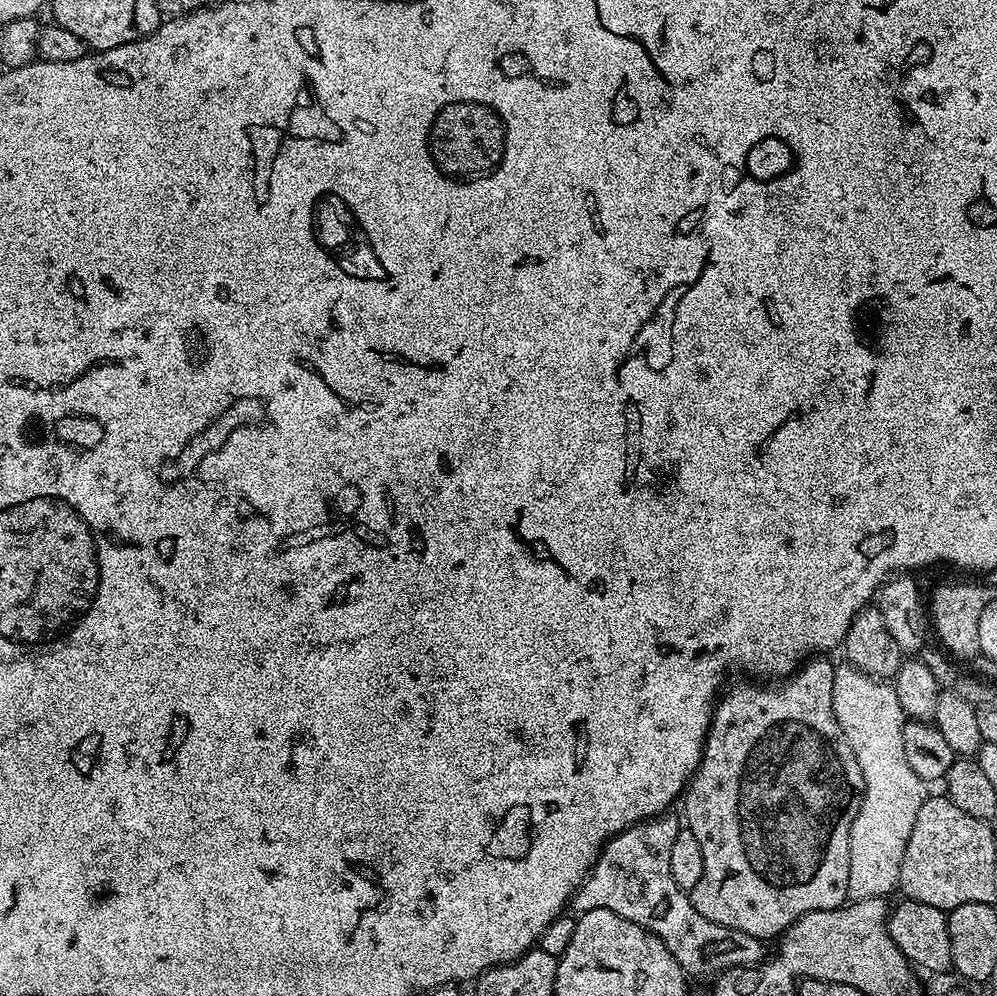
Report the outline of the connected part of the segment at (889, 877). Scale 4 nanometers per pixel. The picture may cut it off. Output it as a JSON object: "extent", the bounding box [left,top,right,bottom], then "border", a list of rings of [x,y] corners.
{"extent":[834,667,926,900],"border":[[[837,667],[834,674],[834,714],[838,718],[838,726],[842,726],[842,734],[848,739],[854,758],[858,758],[864,779],[860,809],[850,826],[848,900],[879,900],[888,898],[892,891],[895,893],[900,887],[902,854],[906,854],[906,842],[910,842],[914,818],[918,818],[918,810],[922,810],[922,802],[926,798],[926,782],[918,778],[914,770],[910,770],[910,762],[906,762],[906,754],[902,750],[902,730],[906,717],[903,706],[898,702],[895,687],[877,677],[866,675],[859,668],[843,667]]]}

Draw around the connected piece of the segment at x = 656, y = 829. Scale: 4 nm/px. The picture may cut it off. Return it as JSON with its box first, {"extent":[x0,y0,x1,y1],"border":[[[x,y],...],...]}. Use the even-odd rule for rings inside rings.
{"extent":[570,814,762,978],"border":[[[661,814],[653,816],[651,820],[642,820],[612,837],[601,848],[600,857],[596,859],[591,872],[580,881],[580,886],[570,901],[571,911],[579,914],[601,908],[602,910],[614,910],[614,914],[622,914],[622,918],[662,938],[666,950],[674,954],[678,966],[682,966],[685,974],[692,978],[695,976],[715,978],[721,972],[728,971],[729,968],[747,968],[750,964],[748,952],[752,956],[758,955],[762,948],[761,941],[755,936],[747,936],[742,930],[727,928],[718,922],[710,922],[710,918],[702,918],[702,914],[694,910],[689,893],[680,888],[678,882],[674,882],[670,874],[670,846],[674,846],[674,838],[678,838],[682,827],[681,817],[672,815]]]}

